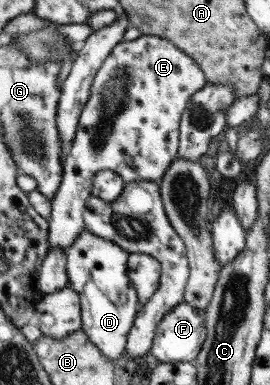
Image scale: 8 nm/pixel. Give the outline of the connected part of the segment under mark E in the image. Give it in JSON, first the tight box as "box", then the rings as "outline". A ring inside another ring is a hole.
{"box":[48,35,206,249],"outline":[[[142,35],[136,40],[126,41],[121,40],[116,47],[107,55],[107,58],[102,62],[98,68],[97,74],[93,79],[91,85],[91,94],[88,101],[85,103],[81,111],[77,130],[74,139],[70,143],[70,147],[63,157],[63,180],[60,187],[51,200],[51,215],[48,220],[48,245],[50,249],[68,249],[72,243],[78,238],[78,235],[84,231],[84,221],[82,213],[84,213],[87,199],[91,196],[91,189],[93,184],[94,175],[102,170],[110,170],[117,173],[126,183],[137,182],[138,180],[154,180],[160,181],[161,177],[166,173],[168,167],[173,162],[173,159],[178,157],[179,150],[179,123],[186,109],[186,104],[190,101],[190,96],[194,95],[195,91],[201,90],[206,84],[205,73],[202,68],[191,58],[190,55],[179,50],[171,41],[164,38],[159,38],[155,35]]]}

